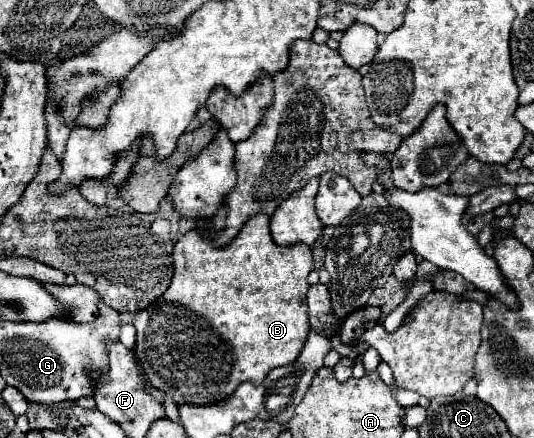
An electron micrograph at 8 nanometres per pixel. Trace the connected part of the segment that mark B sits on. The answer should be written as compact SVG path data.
M255 215L223 249L215 249L201 231L187 231L173 251L175 275L169 289L147 309L135 315L135 353L153 387L167 393L177 405L211 405L227 399L245 383L263 383L275 367L289 365L301 353L309 333L305 293L307 275L313 271L309 247L277 247L269 235L269 219Z

